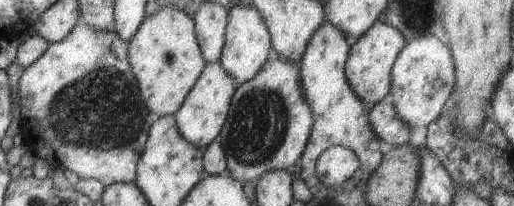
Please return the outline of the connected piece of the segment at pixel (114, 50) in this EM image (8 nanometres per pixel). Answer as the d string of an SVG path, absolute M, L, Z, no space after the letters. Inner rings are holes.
M78 21L69 33L61 38L61 41L51 42L47 49L31 65L23 68L18 79L17 102L20 107L20 132L23 141L28 145L31 152L36 157L42 157L47 161L50 169L61 168L68 169L76 173L79 178L97 179L104 186L111 185L113 182L134 182L136 178L136 163L141 155L144 143L147 141L149 126L157 121L158 116L144 107L144 101L141 99L138 83L131 71L128 62L128 46L113 31L100 30Z

